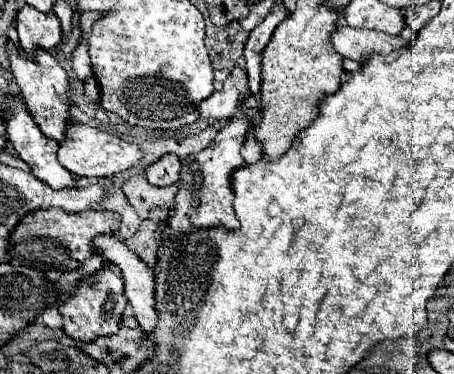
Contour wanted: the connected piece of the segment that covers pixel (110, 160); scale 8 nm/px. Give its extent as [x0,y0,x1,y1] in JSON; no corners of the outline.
[59,123,141,179]

